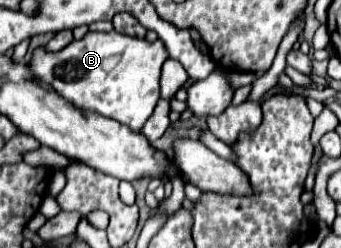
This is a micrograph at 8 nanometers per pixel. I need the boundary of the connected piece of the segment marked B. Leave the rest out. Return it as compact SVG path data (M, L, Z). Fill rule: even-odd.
M89 31L83 39L71 41L55 53L47 53L45 47L37 47L31 55L29 69L39 81L49 83L75 109L93 111L129 125L133 131L141 131L159 101L159 73L167 57L169 55L161 39L149 43L147 39L127 37L117 31Z

